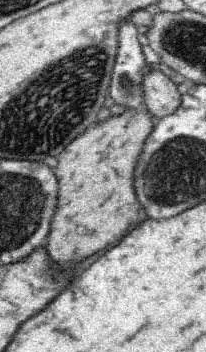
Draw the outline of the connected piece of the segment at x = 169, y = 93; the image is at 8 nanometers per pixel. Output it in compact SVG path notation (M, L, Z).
M150 65L144 72L142 91L149 112L159 118L173 114L181 102L182 95L177 89L177 84L162 71L153 69Z

